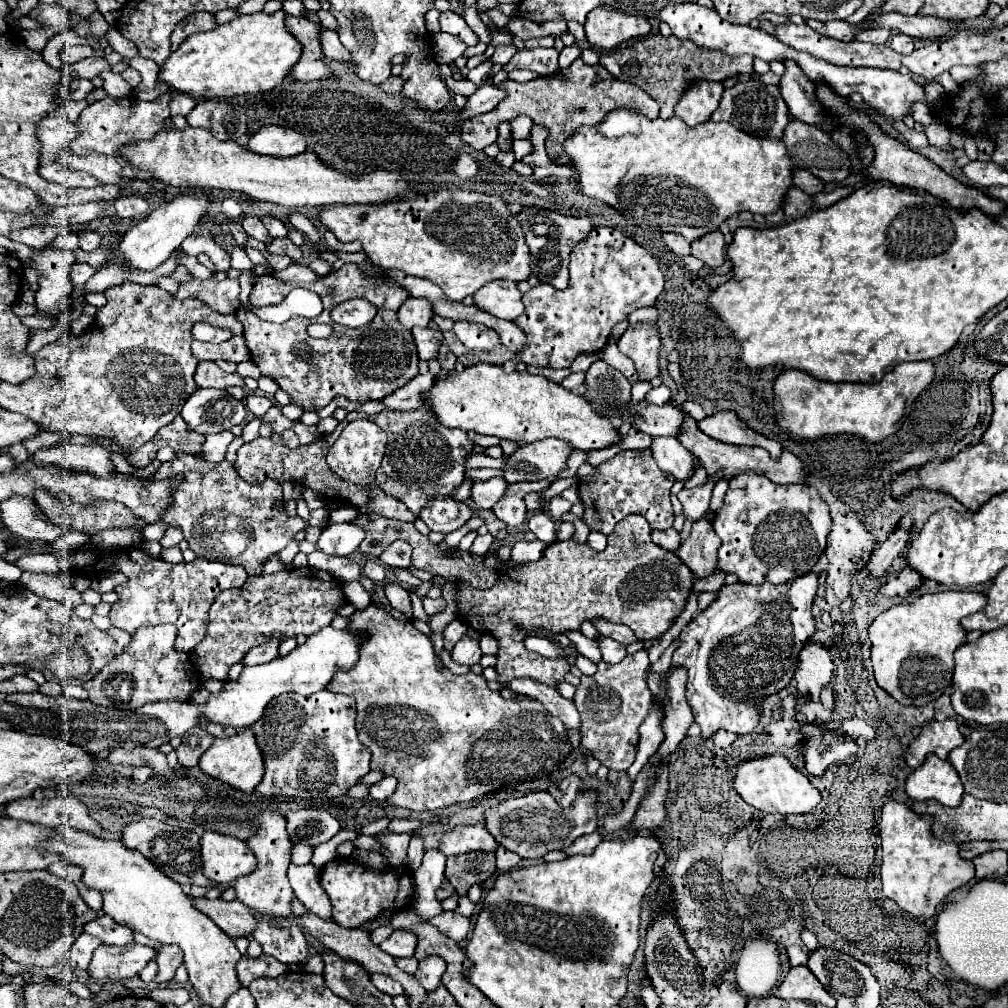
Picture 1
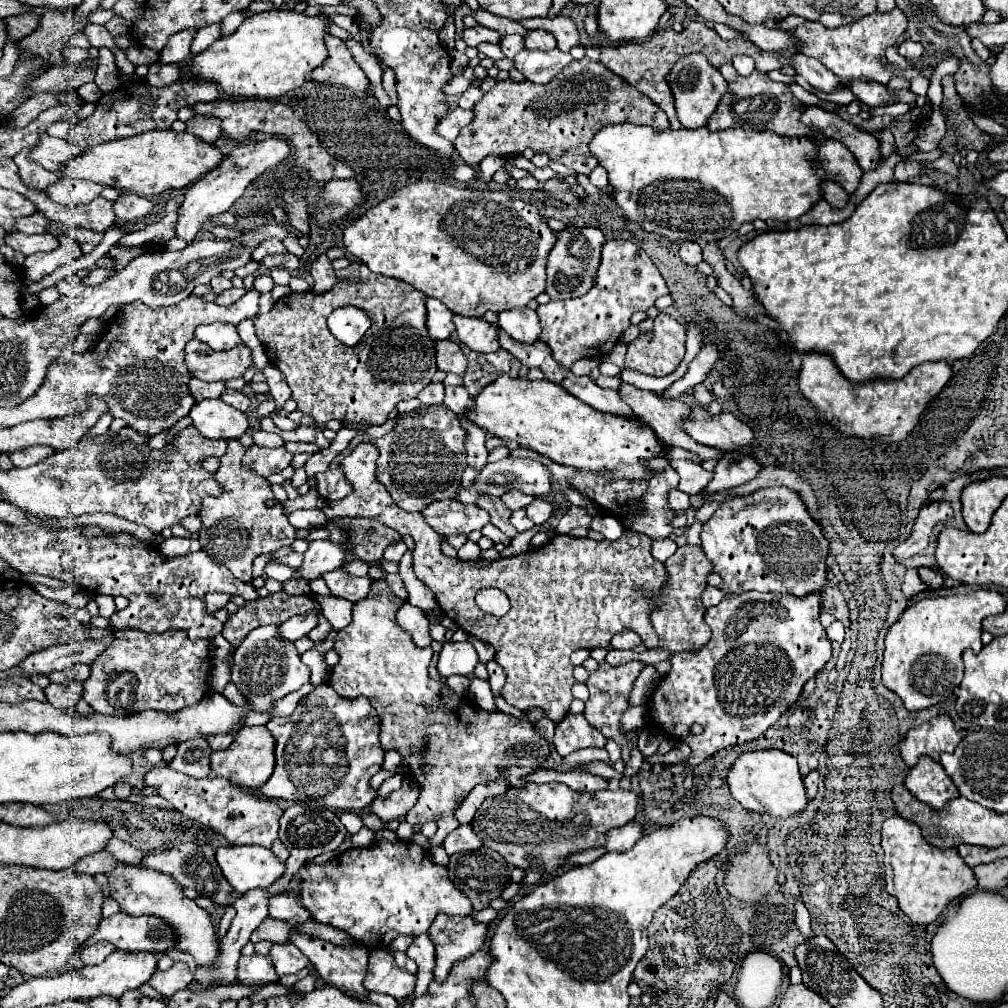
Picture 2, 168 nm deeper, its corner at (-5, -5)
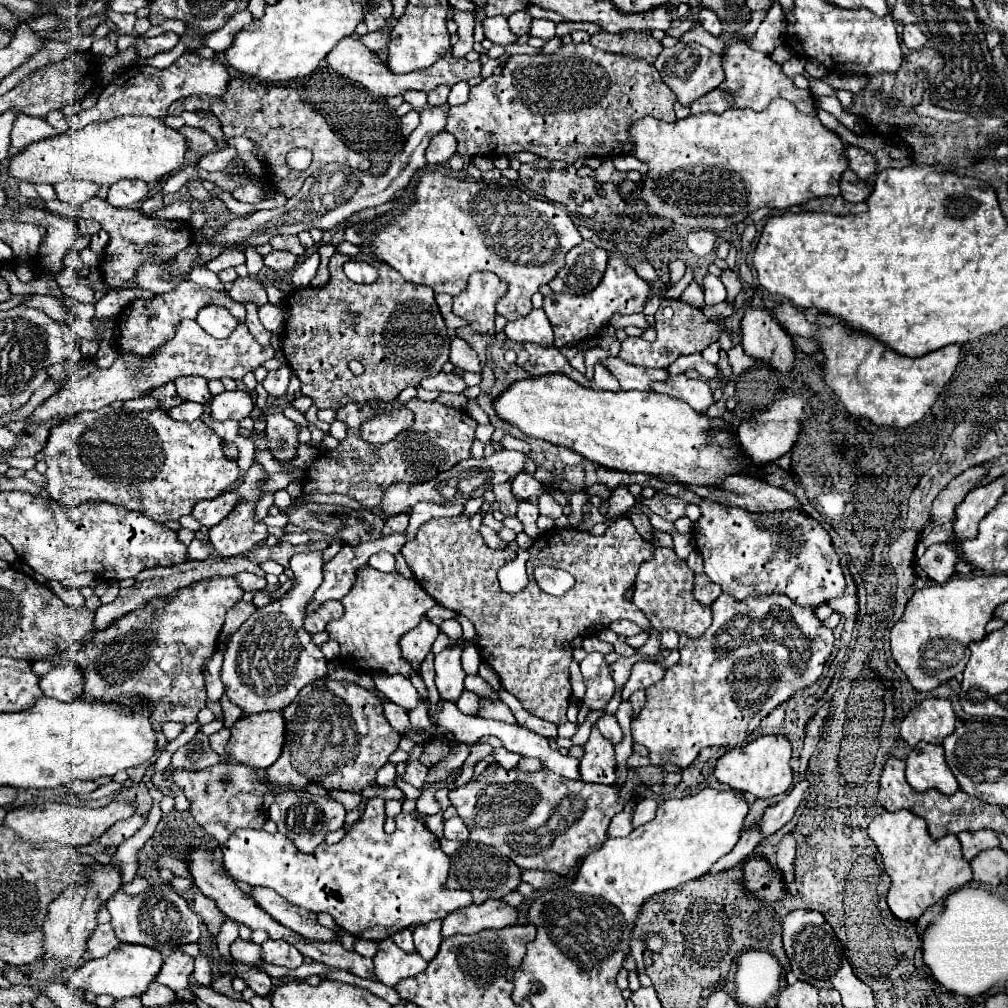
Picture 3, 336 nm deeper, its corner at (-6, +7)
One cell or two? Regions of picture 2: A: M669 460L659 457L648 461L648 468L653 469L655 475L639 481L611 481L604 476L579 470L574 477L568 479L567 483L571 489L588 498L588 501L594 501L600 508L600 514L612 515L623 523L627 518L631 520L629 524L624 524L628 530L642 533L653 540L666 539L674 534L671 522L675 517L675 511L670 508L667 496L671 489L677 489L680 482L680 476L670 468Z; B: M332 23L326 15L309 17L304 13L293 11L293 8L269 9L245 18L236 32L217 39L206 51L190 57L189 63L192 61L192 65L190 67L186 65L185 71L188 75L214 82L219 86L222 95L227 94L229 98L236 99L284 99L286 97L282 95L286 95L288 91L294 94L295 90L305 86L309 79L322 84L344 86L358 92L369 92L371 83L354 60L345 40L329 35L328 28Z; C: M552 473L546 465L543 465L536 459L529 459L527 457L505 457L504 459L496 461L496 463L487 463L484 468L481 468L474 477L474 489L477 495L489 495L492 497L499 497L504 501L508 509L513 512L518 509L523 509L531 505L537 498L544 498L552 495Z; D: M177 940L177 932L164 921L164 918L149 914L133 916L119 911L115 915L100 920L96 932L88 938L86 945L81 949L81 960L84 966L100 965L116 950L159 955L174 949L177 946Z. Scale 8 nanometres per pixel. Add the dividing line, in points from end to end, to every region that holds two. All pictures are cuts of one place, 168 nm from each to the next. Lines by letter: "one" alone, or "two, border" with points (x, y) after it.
A: one
B: two, border (328, 34), (324, 40), (328, 54), (327, 59), (310, 74), (310, 78)
C: two, border (501, 497), (504, 492), (512, 489), (531, 493), (537, 497)
D: two, border (86, 945), (98, 940), (106, 940), (117, 949)

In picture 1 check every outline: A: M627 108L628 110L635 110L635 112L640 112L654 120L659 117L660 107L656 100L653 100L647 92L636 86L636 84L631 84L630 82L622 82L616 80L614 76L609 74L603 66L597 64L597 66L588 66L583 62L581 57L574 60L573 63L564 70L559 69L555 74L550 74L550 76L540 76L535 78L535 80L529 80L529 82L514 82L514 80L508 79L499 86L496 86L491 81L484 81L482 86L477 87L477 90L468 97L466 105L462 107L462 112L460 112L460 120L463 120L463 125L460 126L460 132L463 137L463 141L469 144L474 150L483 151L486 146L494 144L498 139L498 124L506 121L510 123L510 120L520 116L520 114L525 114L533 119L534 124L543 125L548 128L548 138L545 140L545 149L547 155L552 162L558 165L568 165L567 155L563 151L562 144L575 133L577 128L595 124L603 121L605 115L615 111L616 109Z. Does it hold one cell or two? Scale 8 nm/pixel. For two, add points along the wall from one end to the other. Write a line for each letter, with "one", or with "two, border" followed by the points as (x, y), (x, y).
A: two, border (499, 86), (507, 92), (506, 98), (489, 111), (467, 118), (464, 121)

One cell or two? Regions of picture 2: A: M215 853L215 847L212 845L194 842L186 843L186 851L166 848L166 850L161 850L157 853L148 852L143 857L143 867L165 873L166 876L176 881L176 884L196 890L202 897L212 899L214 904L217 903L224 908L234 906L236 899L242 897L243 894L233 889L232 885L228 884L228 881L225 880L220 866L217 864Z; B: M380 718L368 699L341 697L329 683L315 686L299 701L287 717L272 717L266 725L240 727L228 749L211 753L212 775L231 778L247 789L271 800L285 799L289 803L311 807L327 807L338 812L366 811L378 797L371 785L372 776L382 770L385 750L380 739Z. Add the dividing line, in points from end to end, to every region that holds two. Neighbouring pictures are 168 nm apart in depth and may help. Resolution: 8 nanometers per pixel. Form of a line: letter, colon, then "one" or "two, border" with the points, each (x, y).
A: one
B: two, border (265, 725), (274, 740), (274, 767), (271, 775), (259, 787), (258, 791)

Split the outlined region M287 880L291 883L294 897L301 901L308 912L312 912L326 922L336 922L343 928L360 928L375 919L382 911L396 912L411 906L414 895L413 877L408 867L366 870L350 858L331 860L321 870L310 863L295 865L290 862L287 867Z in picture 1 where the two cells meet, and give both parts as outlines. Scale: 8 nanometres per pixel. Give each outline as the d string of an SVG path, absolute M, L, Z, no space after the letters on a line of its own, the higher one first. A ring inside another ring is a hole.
M336 858L320 871L321 886L331 899L333 920L343 928L360 928L382 911L396 912L412 905L413 877L408 867L366 870L350 858Z
M289 863L287 867L287 880L291 883L294 897L312 912L326 922L334 922L332 905L329 895L320 882L321 871L313 864L295 865Z

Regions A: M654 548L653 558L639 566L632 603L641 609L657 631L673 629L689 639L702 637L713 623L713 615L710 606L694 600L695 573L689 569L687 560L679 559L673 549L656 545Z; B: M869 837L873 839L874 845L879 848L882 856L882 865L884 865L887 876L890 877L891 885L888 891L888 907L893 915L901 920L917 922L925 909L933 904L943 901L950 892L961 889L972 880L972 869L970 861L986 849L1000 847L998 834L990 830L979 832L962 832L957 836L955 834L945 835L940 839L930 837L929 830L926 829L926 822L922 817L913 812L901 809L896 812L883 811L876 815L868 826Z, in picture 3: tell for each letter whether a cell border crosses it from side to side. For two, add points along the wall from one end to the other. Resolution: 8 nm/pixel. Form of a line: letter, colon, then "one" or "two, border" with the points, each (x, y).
A: one
B: two, border (956, 836), (961, 845), (962, 855), (969, 862)

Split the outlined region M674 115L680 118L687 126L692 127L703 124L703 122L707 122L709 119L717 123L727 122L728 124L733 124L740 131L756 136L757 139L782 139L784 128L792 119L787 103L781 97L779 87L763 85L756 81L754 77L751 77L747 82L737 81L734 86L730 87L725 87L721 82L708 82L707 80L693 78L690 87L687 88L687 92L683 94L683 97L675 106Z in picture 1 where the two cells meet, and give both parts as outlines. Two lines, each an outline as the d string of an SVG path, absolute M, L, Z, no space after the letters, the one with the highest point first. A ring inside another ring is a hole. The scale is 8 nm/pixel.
M754 77L750 80L725 87L717 110L713 112L710 120L712 122L727 122L735 128L746 132L757 139L782 139L784 128L792 119L787 103L781 97L778 86L763 85Z
M693 78L687 92L675 106L674 115L687 126L698 126L707 122L717 110L725 90L721 82L708 82Z

